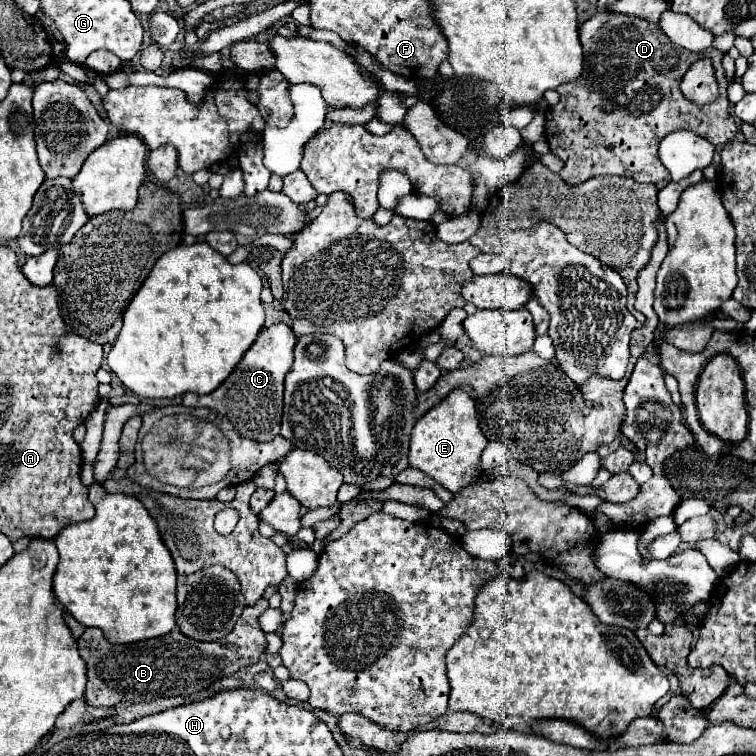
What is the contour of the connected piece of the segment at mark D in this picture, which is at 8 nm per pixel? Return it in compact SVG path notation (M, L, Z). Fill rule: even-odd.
M600 11L586 23L582 23L578 37L582 37L586 71L582 71L582 79L578 83L562 83L562 87L556 89L560 93L560 101L546 109L546 141L550 145L550 151L564 161L564 169L560 171L560 175L568 185L578 185L598 175L632 177L640 183L670 181L670 173L658 161L658 145L668 133L678 129L698 133L712 145L726 145L734 139L738 127L730 113L726 97L728 81L724 79L724 69L720 61L722 53L718 49L710 47L704 53L690 53L674 45L656 23L646 23L646 19L616 15L610 11ZM700 59L710 59L714 73L718 73L720 97L706 105L696 105L694 101L688 101L680 91L682 75L690 69L692 63Z

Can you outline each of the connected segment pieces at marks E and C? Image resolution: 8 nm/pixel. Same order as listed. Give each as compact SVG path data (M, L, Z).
M454 389L450 395L446 395L446 399L442 399L442 403L432 407L432 411L428 411L414 425L408 463L436 479L450 493L458 493L462 487L468 487L480 479L480 455L486 445L488 441L478 425L474 399L466 391Z
M276 323L268 329L262 329L256 343L246 351L234 373L216 391L208 395L186 393L182 403L186 407L206 407L222 413L242 437L254 441L272 441L280 433L284 375L292 367L294 343L296 337L286 323Z

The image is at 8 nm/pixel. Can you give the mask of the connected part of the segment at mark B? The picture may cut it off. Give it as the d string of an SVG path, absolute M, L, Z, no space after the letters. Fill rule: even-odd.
M266 599L244 607L234 631L220 641L202 643L188 639L180 631L172 631L158 639L146 639L130 645L112 645L100 629L86 629L78 639L80 657L88 667L86 701L92 707L126 707L132 703L152 701L158 697L190 695L210 687L216 679L236 673L238 669L258 663L266 651L266 635L258 625L258 617L268 609Z

